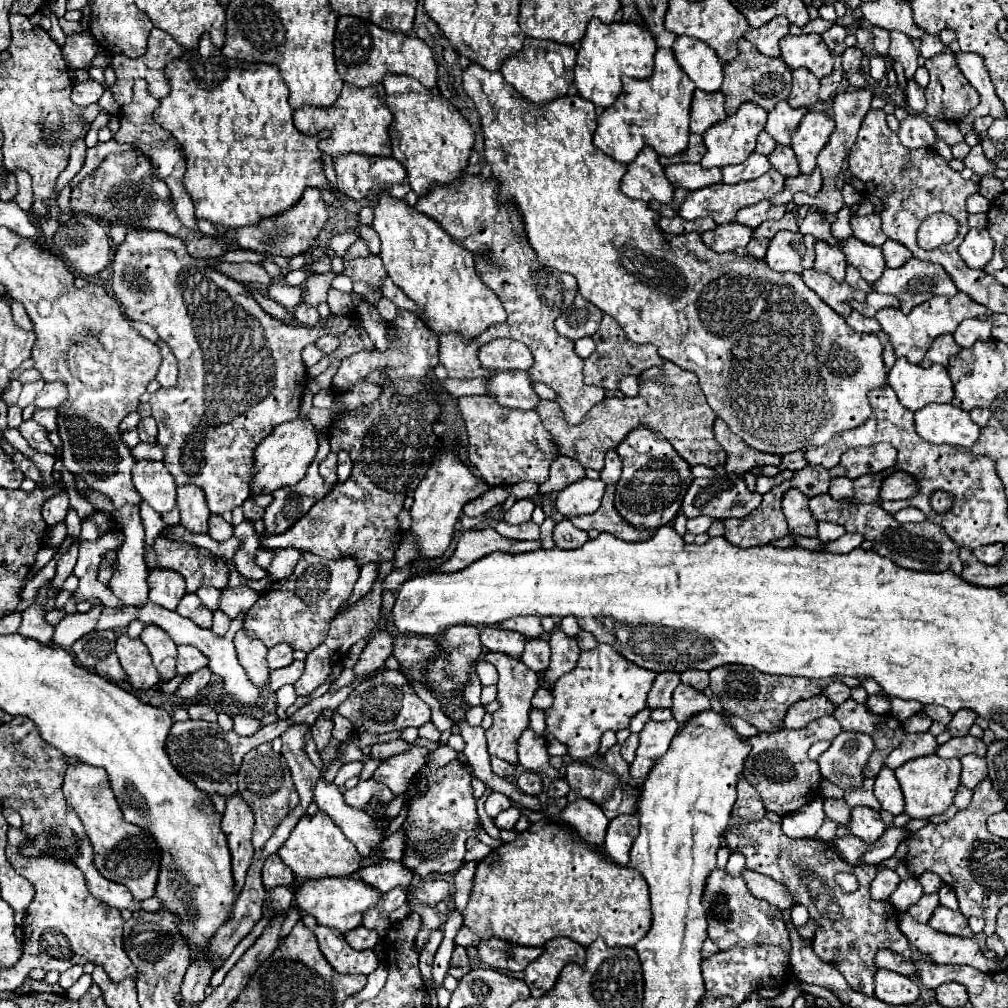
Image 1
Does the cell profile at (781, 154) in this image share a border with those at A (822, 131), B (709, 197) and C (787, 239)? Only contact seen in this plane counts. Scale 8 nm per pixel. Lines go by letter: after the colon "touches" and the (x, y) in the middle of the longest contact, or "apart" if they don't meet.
A: touches (796, 158)
B: touches (779, 171)
C: apart

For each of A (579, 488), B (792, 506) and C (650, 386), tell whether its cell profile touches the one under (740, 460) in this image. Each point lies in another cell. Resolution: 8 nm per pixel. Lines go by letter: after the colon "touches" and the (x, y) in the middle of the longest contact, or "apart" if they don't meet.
A: apart
B: apart
C: touches (717, 441)

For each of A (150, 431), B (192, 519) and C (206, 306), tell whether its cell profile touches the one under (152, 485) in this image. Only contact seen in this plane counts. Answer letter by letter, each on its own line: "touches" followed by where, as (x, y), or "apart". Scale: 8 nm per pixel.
A: apart
B: touches (176, 495)
C: touches (169, 472)

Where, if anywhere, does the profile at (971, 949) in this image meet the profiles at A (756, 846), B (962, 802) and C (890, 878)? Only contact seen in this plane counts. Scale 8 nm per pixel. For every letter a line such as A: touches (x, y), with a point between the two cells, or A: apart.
A: touches (903, 932)
B: apart
C: apart

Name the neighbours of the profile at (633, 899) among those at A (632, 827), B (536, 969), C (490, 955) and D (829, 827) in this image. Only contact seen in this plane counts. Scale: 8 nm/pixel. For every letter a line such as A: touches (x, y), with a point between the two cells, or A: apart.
A: touches (612, 859)
B: touches (569, 939)
C: touches (512, 941)
D: apart

